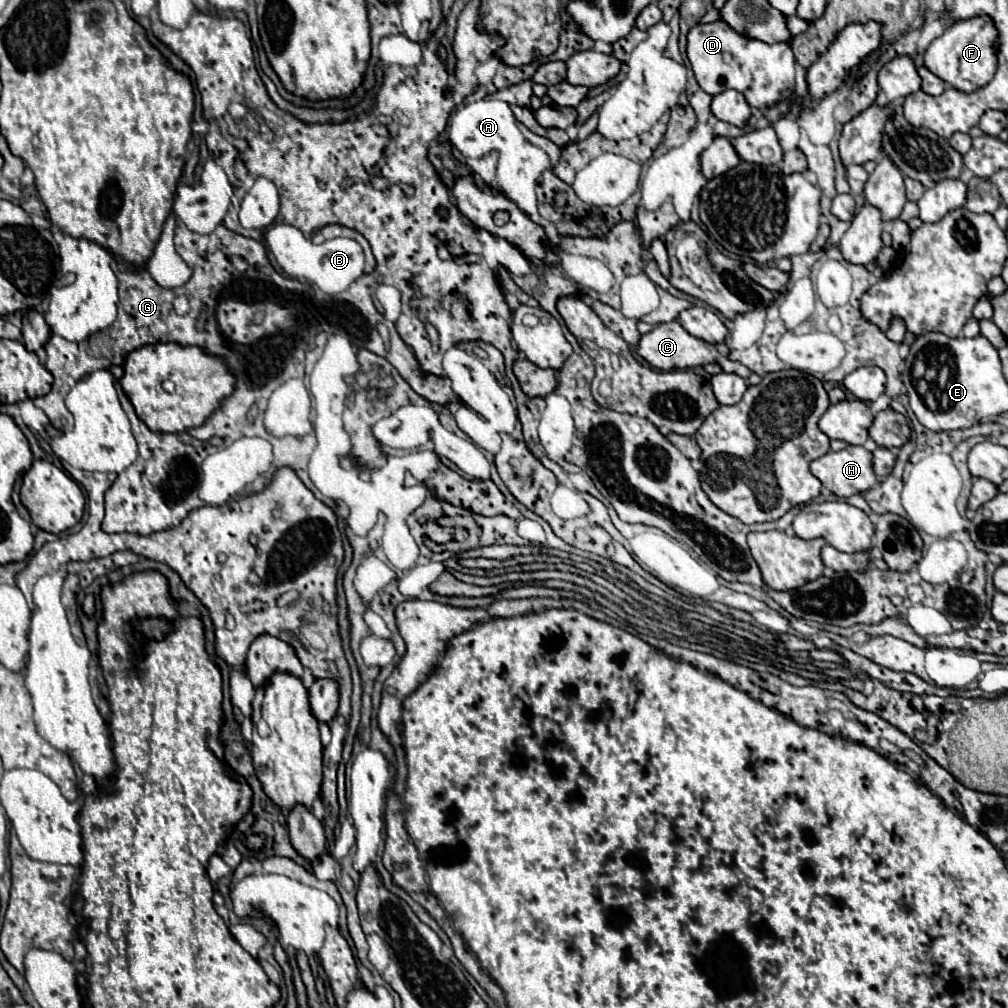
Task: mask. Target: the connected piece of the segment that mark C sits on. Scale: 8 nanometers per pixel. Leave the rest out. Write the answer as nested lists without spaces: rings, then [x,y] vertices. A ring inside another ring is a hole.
[[[672,320],[672,322],[664,322],[664,324],[656,324],[652,332],[644,334],[640,344],[638,344],[638,354],[648,362],[652,364],[654,368],[660,368],[660,370],[672,370],[672,368],[696,368],[696,366],[706,366],[706,364],[720,364],[724,372],[736,373],[738,376],[748,380],[750,376],[750,370],[742,364],[734,364],[729,358],[720,356],[720,352],[716,350],[714,344],[710,342],[704,342],[692,334],[688,334],[678,320]]]

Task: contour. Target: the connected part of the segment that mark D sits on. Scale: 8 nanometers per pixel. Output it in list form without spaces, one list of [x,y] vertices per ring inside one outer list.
[[[726,22],[696,24],[688,32],[686,56],[694,70],[696,82],[708,94],[720,94],[728,88],[744,94],[752,108],[768,110],[770,106],[786,100],[794,90],[796,60],[788,44],[766,44],[732,30]]]

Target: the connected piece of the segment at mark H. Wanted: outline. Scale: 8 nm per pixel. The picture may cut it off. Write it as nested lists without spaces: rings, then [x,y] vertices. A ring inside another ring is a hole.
[[[846,446],[840,452],[828,452],[810,464],[812,474],[838,498],[866,492],[878,480],[872,470],[872,452],[864,446]]]

